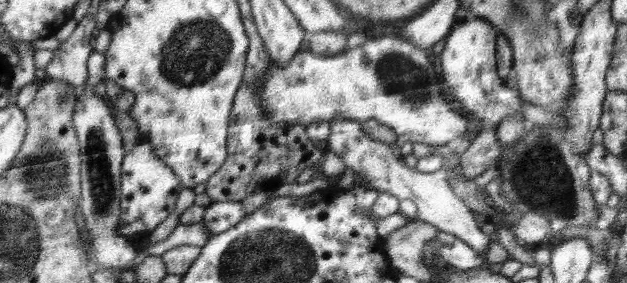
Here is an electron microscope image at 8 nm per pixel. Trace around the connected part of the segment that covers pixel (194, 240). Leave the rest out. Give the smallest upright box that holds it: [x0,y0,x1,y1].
[148,222,211,256]

